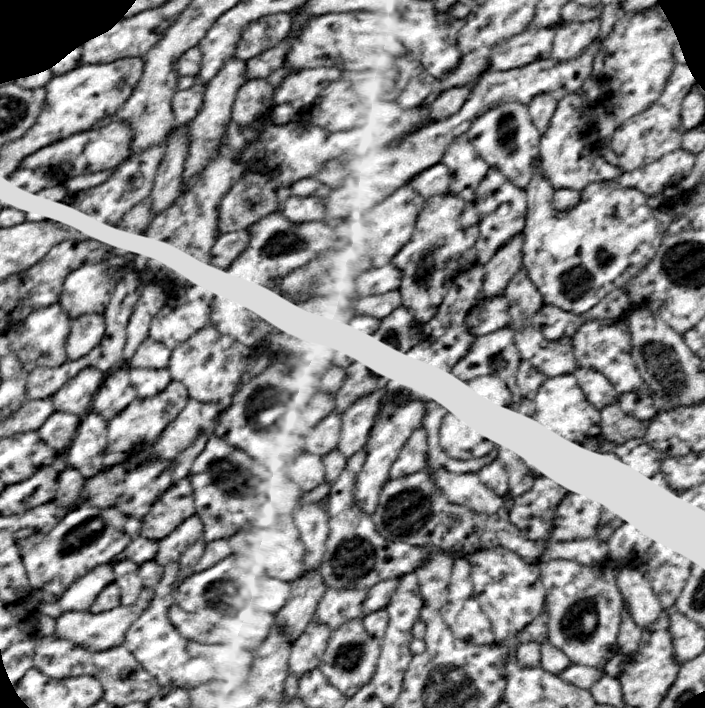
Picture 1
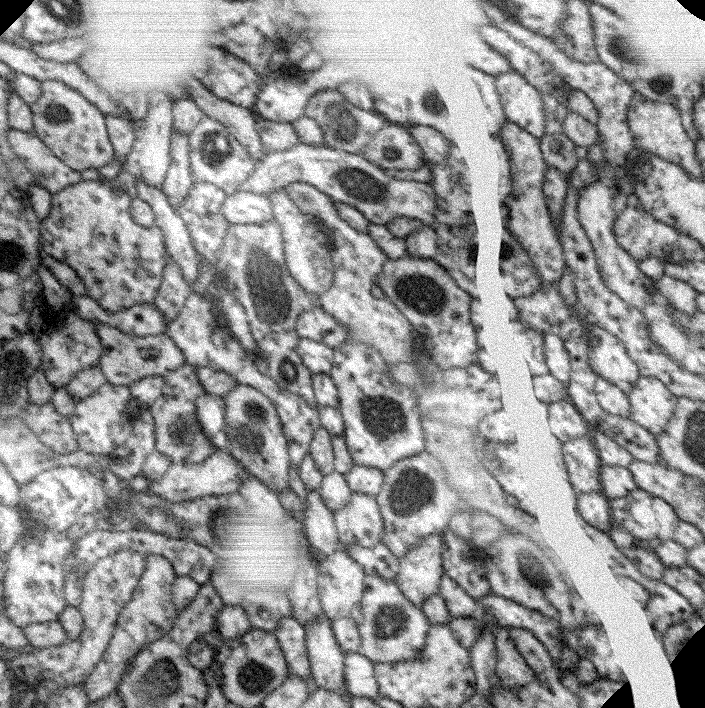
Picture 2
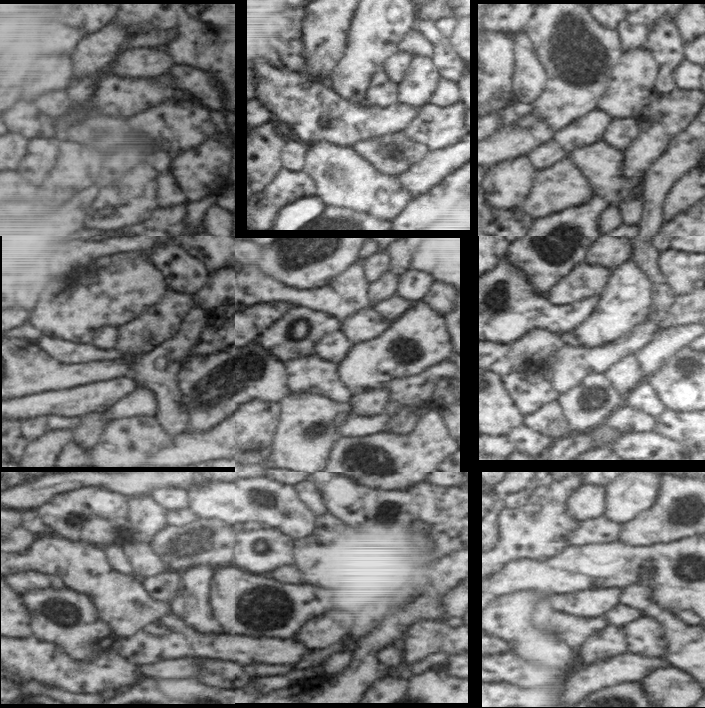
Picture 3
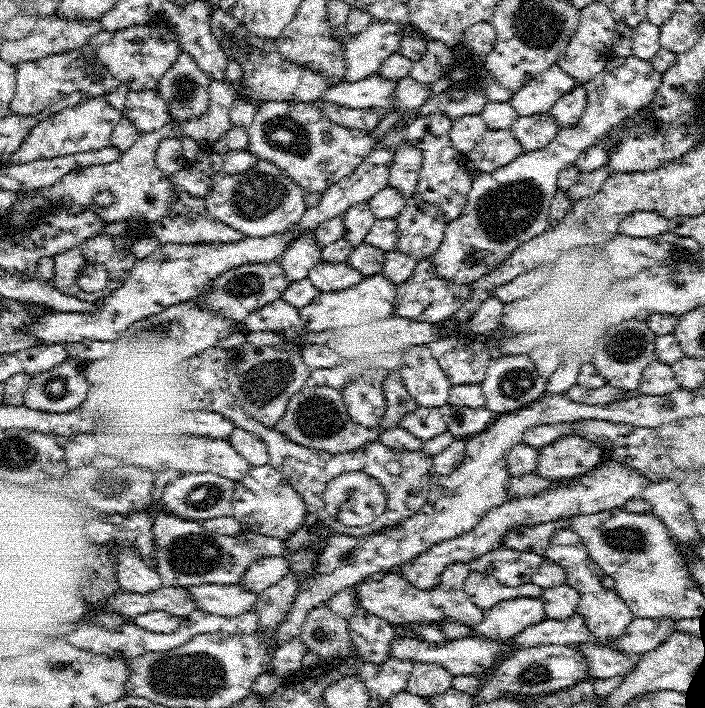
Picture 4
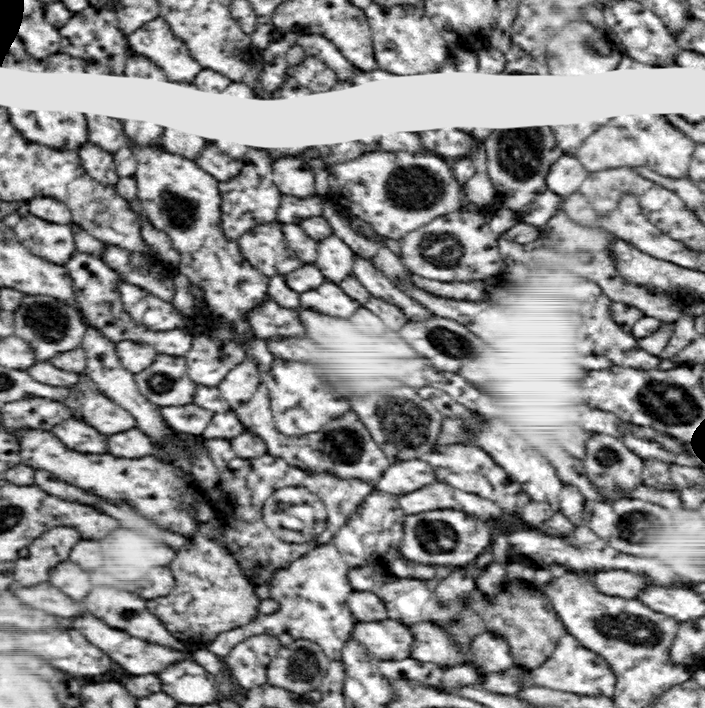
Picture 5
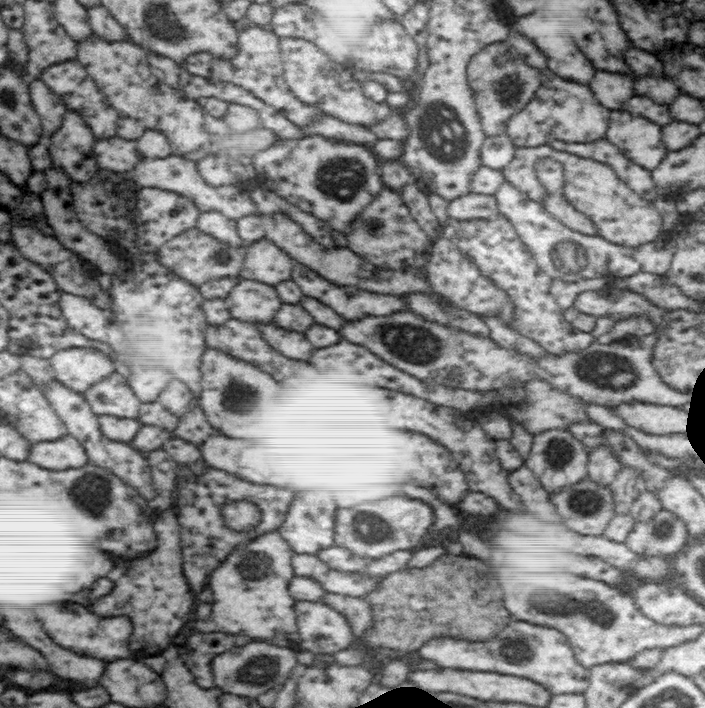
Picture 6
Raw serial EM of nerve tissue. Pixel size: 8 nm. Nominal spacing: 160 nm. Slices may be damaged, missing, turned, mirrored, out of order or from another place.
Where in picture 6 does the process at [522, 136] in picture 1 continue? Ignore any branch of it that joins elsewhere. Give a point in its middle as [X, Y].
[559, 462]

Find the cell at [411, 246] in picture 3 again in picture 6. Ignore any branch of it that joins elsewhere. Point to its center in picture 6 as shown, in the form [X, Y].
[261, 261]

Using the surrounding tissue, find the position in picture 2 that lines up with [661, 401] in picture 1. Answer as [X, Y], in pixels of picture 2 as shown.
[13, 401]

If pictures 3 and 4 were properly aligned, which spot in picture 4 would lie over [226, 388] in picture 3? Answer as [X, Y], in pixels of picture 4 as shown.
[171, 333]

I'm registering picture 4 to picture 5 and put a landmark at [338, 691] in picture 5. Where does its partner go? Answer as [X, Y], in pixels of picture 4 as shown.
[284, 657]

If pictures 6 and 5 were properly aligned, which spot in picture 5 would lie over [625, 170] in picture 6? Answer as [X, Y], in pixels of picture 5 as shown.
[704, 199]

